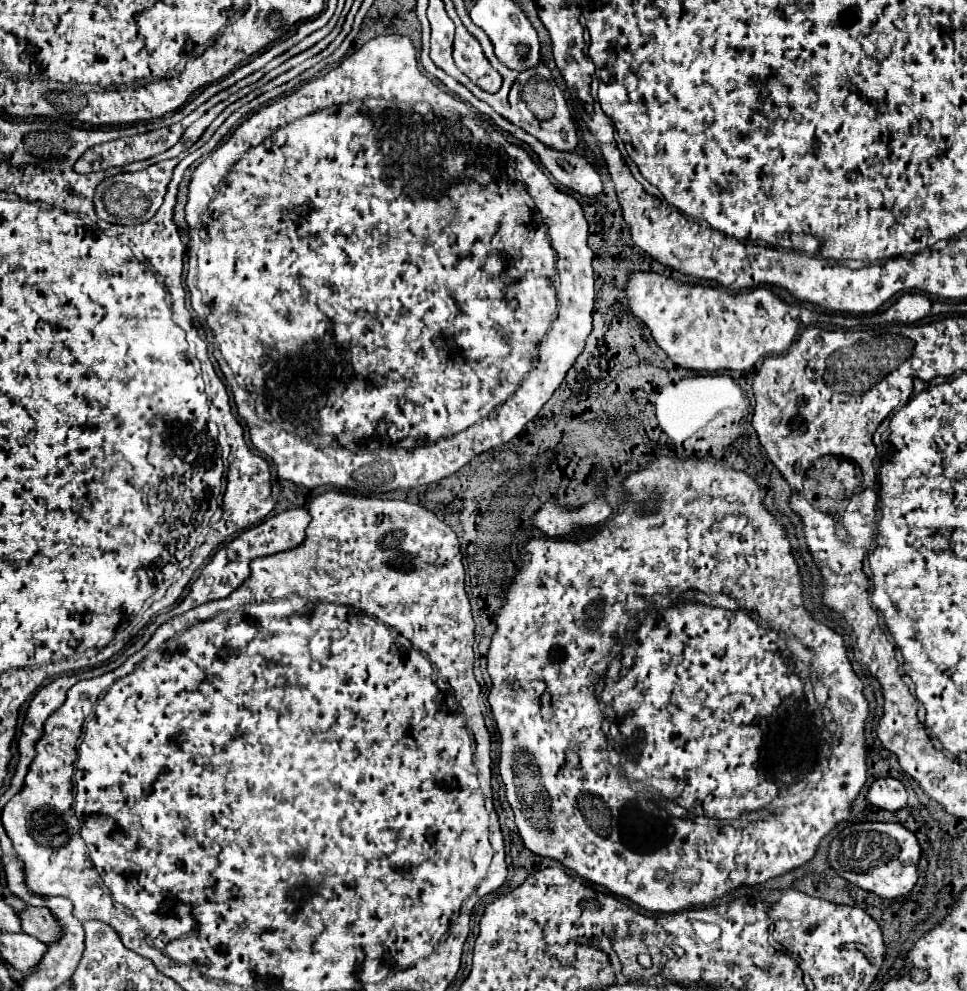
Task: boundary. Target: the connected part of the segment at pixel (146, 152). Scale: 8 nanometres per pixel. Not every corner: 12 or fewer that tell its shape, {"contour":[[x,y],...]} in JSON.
{"contour":[[217,99],[189,113],[183,121],[143,135],[97,145],[93,161],[75,161],[77,173],[125,167],[155,157],[181,139],[193,121]]}

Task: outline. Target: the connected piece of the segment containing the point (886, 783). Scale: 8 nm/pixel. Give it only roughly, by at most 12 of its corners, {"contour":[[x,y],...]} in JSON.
{"contour":[[893,777],[867,789],[867,803],[887,811],[907,807],[907,791]]}

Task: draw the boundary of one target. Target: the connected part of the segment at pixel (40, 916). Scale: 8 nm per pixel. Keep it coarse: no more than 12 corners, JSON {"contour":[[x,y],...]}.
{"contour":[[47,907],[17,913],[21,929],[43,943],[61,935]]}

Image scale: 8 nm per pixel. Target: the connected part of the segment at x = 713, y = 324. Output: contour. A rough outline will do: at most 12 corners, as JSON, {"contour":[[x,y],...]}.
{"contour":[[649,271],[631,313],[675,365],[747,371],[783,353],[801,307]]}

